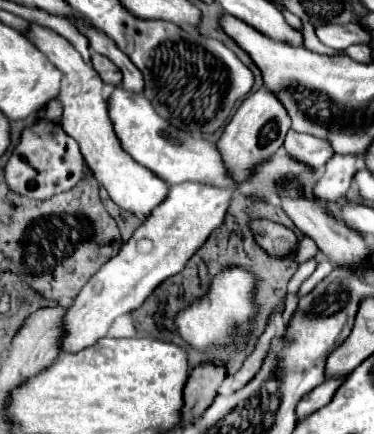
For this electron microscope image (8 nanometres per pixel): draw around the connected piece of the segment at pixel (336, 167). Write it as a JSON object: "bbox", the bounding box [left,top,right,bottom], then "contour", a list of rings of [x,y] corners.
{"bbox":[314,154,358,204],"contour":[[[334,154],[326,164],[324,174],[314,186],[316,198],[324,202],[332,202],[332,204],[342,202],[346,198],[346,190],[352,184],[352,178],[356,172],[356,160],[358,160],[356,156]]]}

